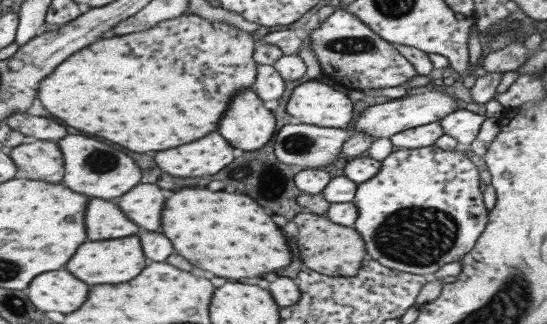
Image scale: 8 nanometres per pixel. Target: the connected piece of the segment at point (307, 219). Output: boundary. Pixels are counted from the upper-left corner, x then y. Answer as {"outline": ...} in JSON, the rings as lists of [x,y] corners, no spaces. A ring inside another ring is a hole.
{"outline":[[[301,213],[295,222],[299,224],[299,250],[309,269],[336,277],[357,276],[364,260],[369,256],[364,236],[353,226],[333,222],[327,214]]]}

